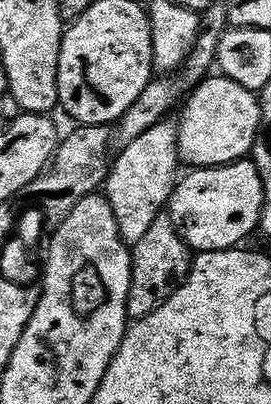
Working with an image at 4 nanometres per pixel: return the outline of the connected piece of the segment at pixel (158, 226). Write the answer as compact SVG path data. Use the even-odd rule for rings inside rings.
M162 213L133 246L131 252L132 271L130 293L127 295L127 315L129 320L136 322L156 311L171 295L174 277L180 273L187 274L191 268L192 251L181 239L171 218Z

